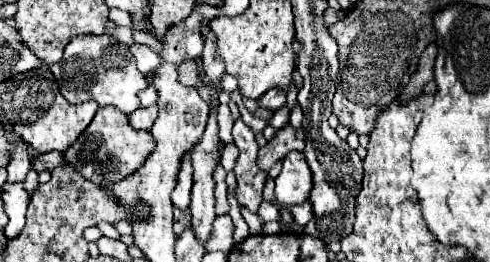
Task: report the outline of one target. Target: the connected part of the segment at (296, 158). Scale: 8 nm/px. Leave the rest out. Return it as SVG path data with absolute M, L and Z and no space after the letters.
M289 151L283 161L283 169L275 179L275 199L281 207L301 205L307 201L305 189L301 187L307 187L307 193L311 191L311 169L307 167L301 151Z

